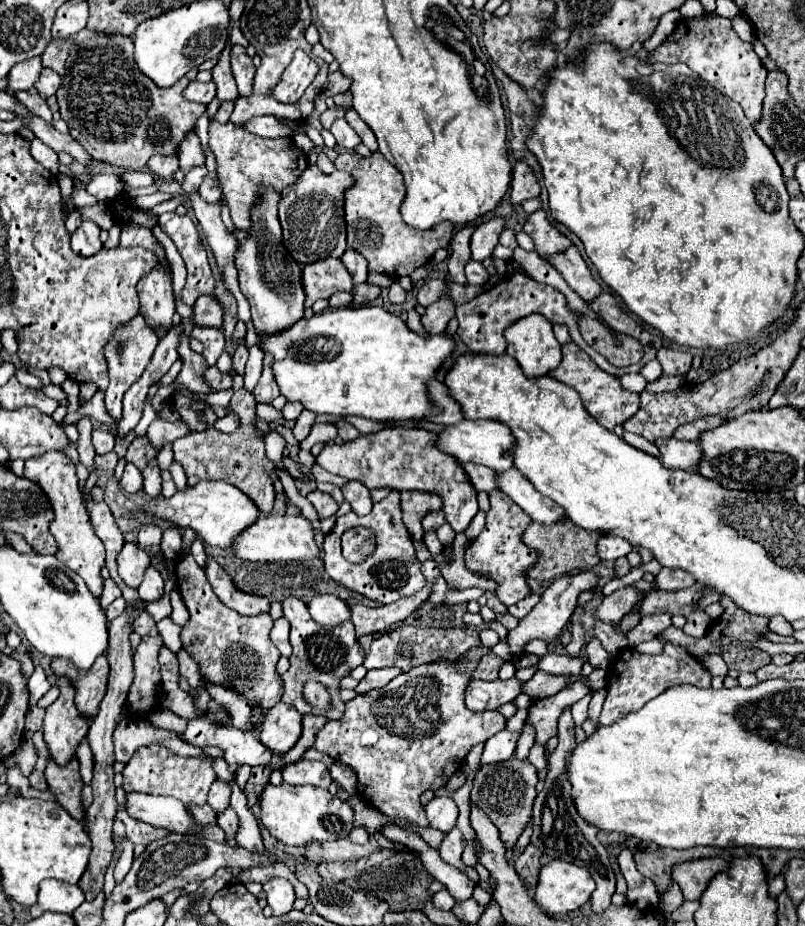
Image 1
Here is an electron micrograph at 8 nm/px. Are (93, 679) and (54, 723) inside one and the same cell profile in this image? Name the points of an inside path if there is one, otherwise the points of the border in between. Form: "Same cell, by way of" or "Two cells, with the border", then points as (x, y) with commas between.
Two cells, with the border (56, 676), (65, 676), (70, 679), (76, 691), (75, 705), (90, 720)

